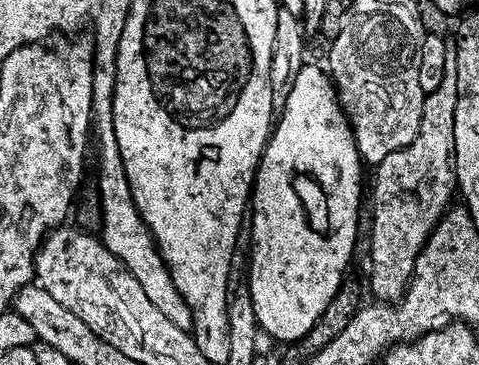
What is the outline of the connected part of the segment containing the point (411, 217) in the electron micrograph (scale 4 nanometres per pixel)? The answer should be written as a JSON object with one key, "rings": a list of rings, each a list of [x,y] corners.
{"rings":[[[448,51],[445,55],[444,78],[438,89],[424,96],[422,101],[422,120],[420,121],[420,129],[416,133],[416,137],[412,137],[412,141],[404,149],[396,149],[396,153],[388,153],[388,157],[384,157],[384,161],[380,161],[376,165],[378,171],[374,175],[374,216],[370,219],[370,287],[368,283],[368,291],[374,294],[375,300],[381,301],[387,305],[393,305],[406,294],[406,289],[410,285],[410,278],[414,272],[416,265],[416,257],[420,257],[420,253],[424,249],[424,245],[428,241],[428,237],[432,233],[432,229],[438,223],[438,220],[446,214],[451,206],[450,198],[456,195],[456,180],[454,178],[454,130],[456,129],[456,101],[459,93],[459,77],[458,77],[458,60],[457,54]]]}

